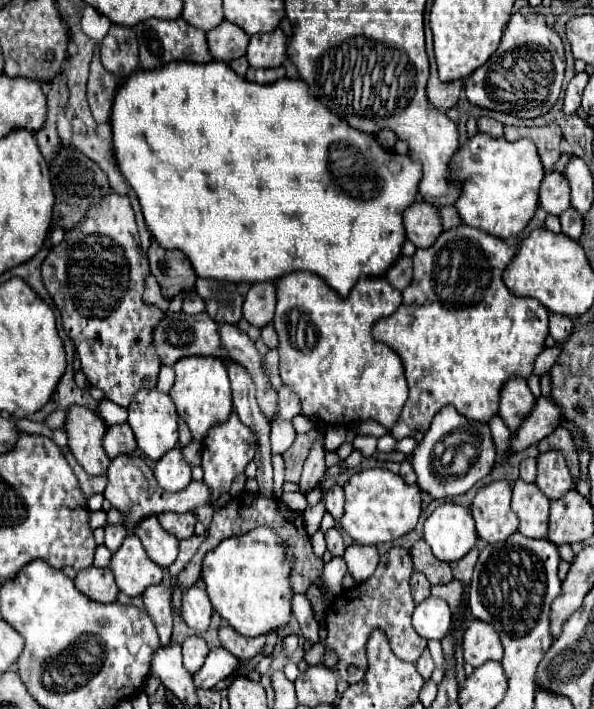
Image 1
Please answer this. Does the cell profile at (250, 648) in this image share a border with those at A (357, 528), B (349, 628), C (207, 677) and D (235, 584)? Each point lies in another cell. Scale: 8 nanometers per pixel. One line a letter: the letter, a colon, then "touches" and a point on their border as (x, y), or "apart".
A: apart
B: apart
C: touches (231, 653)
D: touches (240, 633)

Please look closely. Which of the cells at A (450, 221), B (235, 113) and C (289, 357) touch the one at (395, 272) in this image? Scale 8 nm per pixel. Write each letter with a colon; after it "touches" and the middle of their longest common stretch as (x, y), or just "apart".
A: apart
B: touches (392, 263)
C: touches (391, 284)

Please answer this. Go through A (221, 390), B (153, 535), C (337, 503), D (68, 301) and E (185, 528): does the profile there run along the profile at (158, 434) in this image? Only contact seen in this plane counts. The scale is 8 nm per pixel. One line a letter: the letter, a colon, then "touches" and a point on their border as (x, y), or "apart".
A: touches (174, 405)
B: apart
C: apart
D: touches (138, 391)
E: apart

